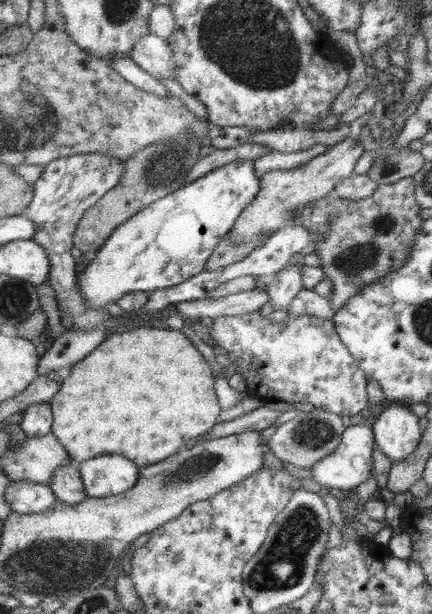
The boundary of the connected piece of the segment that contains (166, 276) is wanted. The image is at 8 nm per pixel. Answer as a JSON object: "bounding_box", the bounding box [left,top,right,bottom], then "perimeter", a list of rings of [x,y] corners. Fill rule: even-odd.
{"bounding_box":[78,159,261,307],"perimeter":[[[240,159],[206,174],[188,185],[158,199],[144,210],[123,223],[108,242],[101,247],[96,257],[86,261],[86,267],[78,276],[79,288],[90,307],[106,307],[132,291],[161,290],[184,283],[207,269],[211,255],[219,243],[233,230],[242,212],[257,197],[261,179],[256,175],[254,162],[257,159]]]}

